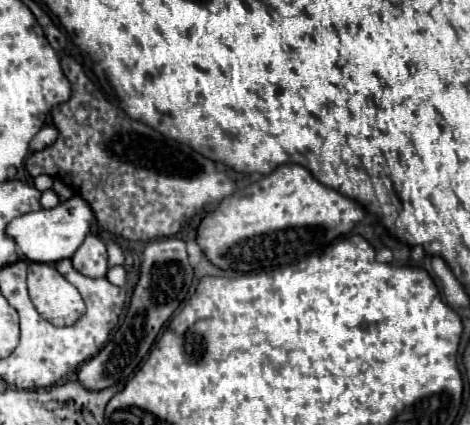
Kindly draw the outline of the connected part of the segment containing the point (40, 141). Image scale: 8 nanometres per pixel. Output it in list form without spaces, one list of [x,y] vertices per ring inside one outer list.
[[[48,122],[40,128],[40,132],[34,136],[34,140],[31,140],[29,148],[31,151],[40,151],[50,144],[54,144],[56,138],[58,138],[58,128],[52,122]]]

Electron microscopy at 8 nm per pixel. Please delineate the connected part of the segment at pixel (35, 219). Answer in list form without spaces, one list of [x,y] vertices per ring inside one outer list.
[[[78,194],[68,198],[66,202],[60,202],[58,206],[50,210],[38,210],[38,212],[28,212],[10,222],[10,236],[14,236],[14,242],[22,250],[22,254],[32,260],[32,262],[42,262],[42,264],[54,264],[64,258],[72,258],[74,252],[80,248],[84,238],[90,234],[94,224],[94,212],[86,200],[82,200]]]

